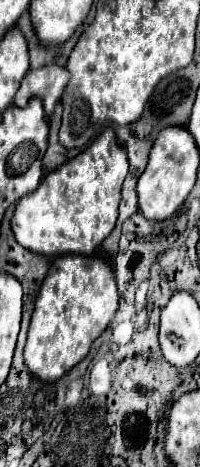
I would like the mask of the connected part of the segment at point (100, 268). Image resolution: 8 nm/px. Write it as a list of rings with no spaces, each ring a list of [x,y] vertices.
[[[84,255],[56,257],[40,287],[28,329],[24,361],[30,373],[40,381],[58,381],[88,355],[94,339],[104,333],[116,309],[118,289],[114,271],[106,261]]]

